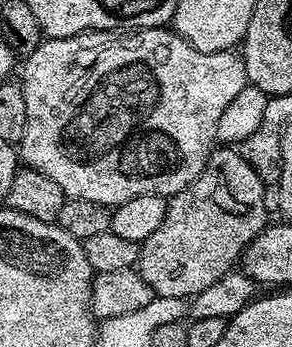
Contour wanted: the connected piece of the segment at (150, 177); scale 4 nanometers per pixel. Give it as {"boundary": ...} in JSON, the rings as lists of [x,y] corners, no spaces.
{"boundary":[[[142,27],[140,29],[130,30],[128,33],[118,33],[115,31],[84,31],[81,35],[72,35],[71,37],[63,37],[62,39],[46,38],[41,44],[34,49],[32,53],[24,56],[23,63],[25,68],[21,71],[19,82],[23,89],[23,97],[27,100],[27,129],[23,129],[23,137],[19,144],[19,159],[22,164],[31,169],[35,169],[39,173],[43,173],[43,177],[51,177],[51,181],[55,181],[55,185],[59,185],[59,189],[63,189],[63,193],[70,199],[82,199],[83,201],[95,201],[99,205],[107,208],[118,207],[123,201],[131,201],[131,197],[143,197],[143,193],[155,193],[172,197],[178,195],[187,185],[191,185],[191,181],[195,181],[195,177],[199,177],[199,173],[203,173],[203,169],[207,165],[210,155],[215,150],[215,144],[218,142],[216,127],[219,125],[219,119],[223,116],[223,111],[227,109],[227,105],[243,92],[247,85],[245,77],[245,60],[240,54],[233,51],[220,51],[219,53],[203,53],[199,49],[195,49],[187,41],[183,41],[183,37],[179,37],[177,32],[164,27]]]}

